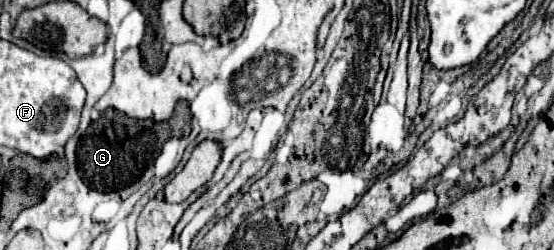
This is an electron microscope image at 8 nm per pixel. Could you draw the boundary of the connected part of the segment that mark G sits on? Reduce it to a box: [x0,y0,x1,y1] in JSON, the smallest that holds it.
[76,100,192,192]

